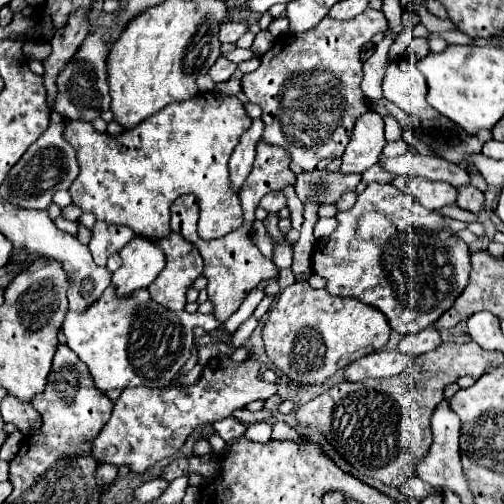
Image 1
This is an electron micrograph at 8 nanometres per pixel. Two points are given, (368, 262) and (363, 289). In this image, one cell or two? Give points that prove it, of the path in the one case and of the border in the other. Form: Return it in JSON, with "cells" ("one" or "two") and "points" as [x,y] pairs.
{"cells":"one","points":[[364,283]]}

